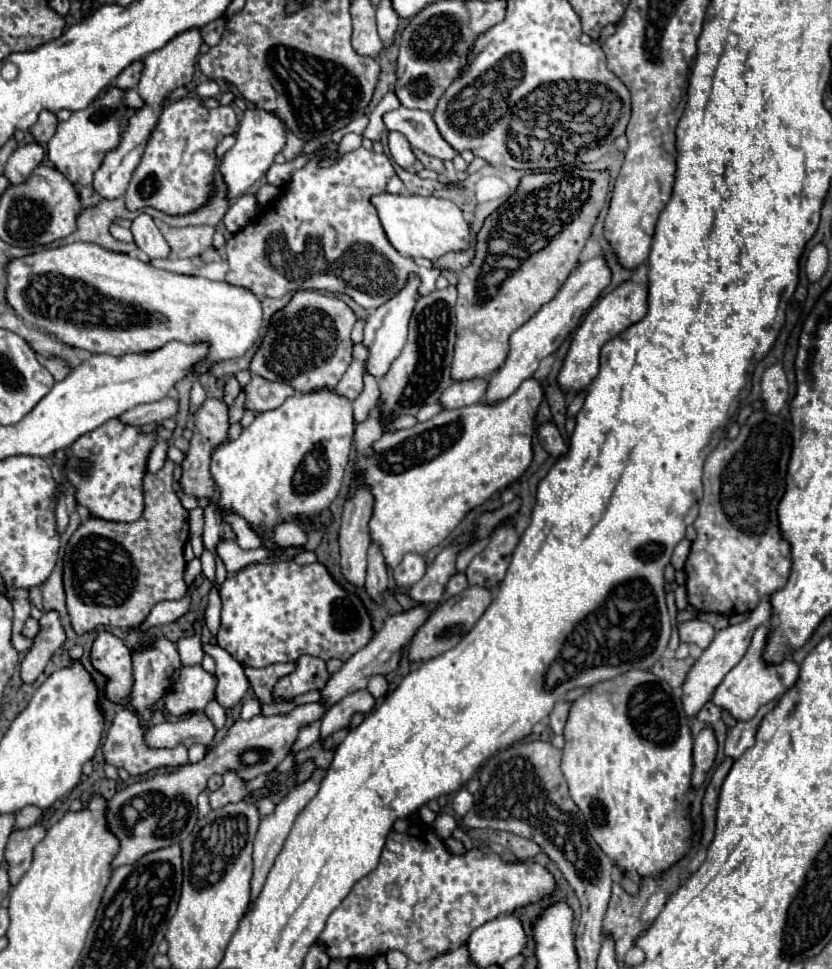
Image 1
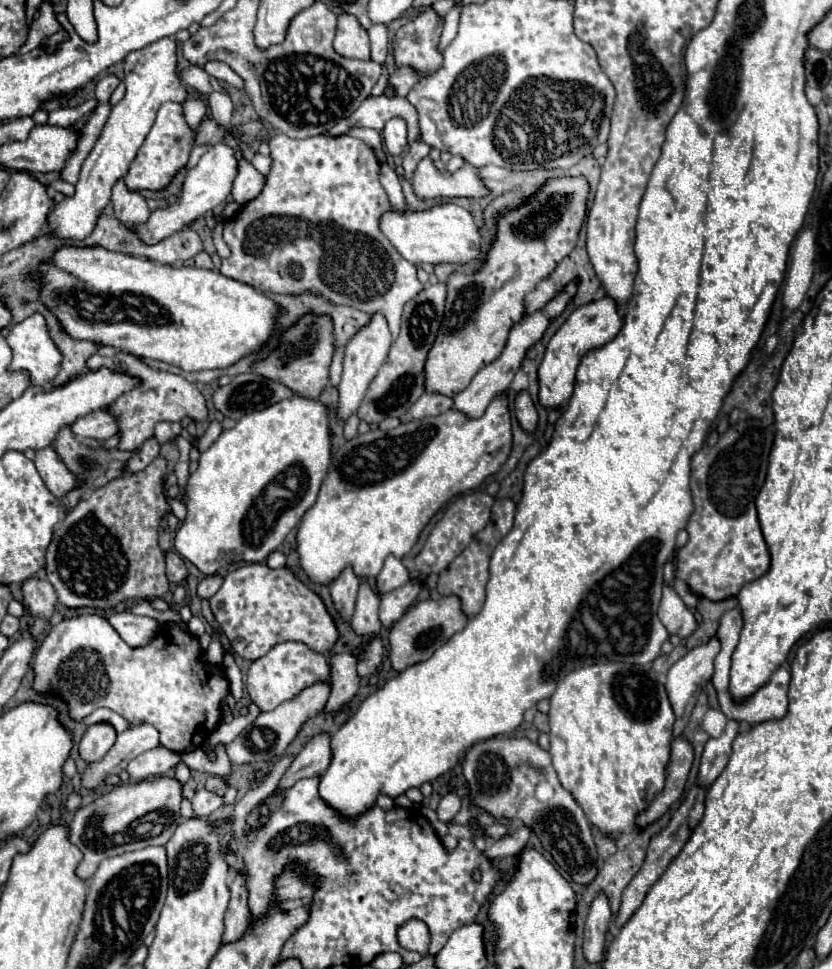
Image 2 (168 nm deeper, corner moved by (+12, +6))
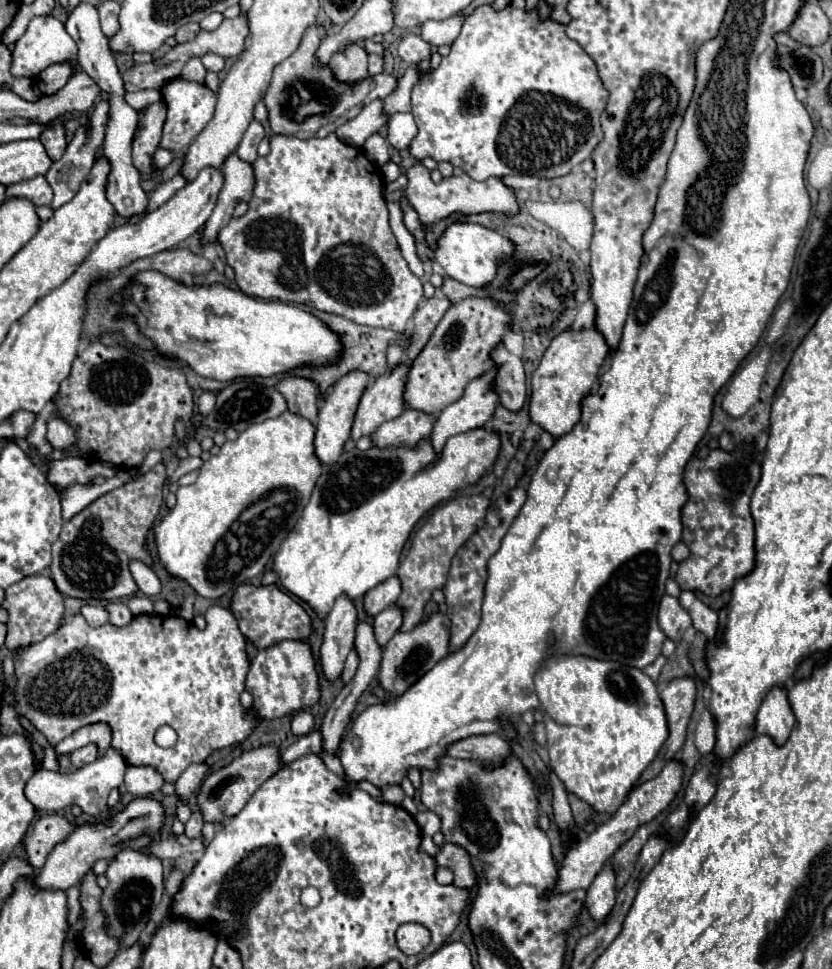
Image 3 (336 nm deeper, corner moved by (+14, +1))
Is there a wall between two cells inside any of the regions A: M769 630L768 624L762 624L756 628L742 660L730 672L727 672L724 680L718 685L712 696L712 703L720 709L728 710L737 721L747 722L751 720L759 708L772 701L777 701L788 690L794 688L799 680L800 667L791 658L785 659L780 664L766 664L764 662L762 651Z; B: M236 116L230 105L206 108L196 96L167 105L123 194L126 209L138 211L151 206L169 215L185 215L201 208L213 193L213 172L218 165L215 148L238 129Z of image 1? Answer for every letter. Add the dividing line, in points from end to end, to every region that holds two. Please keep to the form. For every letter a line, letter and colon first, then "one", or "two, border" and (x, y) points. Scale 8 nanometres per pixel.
A: one
B: one

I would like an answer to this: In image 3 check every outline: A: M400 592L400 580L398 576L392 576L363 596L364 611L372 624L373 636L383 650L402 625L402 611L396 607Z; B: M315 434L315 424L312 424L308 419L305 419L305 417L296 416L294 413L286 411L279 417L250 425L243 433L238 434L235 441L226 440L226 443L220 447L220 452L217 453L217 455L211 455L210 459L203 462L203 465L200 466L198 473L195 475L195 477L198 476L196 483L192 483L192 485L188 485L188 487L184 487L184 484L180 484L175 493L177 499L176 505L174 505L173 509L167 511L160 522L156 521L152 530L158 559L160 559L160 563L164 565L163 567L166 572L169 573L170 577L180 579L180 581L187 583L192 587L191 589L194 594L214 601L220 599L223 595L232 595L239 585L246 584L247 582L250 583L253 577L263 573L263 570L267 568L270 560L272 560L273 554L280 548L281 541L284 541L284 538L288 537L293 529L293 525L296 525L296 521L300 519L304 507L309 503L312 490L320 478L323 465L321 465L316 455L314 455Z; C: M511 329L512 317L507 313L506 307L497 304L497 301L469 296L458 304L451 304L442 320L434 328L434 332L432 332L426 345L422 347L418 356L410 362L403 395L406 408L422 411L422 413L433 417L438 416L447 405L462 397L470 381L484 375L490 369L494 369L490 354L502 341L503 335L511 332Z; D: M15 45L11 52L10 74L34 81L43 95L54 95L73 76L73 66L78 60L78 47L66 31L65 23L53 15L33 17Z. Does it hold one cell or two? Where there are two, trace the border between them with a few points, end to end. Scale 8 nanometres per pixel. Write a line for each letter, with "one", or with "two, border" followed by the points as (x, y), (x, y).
A: two, border (395, 604), (391, 604), (369, 619)
B: one
C: one
D: two, border (73, 65), (71, 63), (52, 64), (33, 80)

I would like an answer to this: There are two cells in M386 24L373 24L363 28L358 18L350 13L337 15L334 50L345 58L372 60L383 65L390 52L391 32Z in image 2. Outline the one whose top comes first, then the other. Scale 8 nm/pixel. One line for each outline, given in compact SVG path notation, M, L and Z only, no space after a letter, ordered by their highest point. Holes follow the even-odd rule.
M350 13L337 15L337 31L333 41L334 50L345 58L371 60L368 31L358 18Z
M373 23L370 25L370 28L367 28L370 41L371 60L377 62L379 65L383 65L387 58L386 56L390 52L391 32L388 36L388 29L391 28L386 24Z

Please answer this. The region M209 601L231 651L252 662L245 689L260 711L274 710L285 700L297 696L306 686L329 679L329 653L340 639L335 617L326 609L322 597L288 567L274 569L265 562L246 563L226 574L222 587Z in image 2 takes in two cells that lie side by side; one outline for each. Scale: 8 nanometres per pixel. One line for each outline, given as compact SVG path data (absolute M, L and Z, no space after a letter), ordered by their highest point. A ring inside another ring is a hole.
M265 562L246 563L223 579L220 590L210 598L210 607L231 651L254 662L282 642L302 642L313 652L329 656L340 639L335 617L303 580L288 567L270 568Z
M282 642L274 646L266 656L254 660L248 670L245 689L260 711L277 708L285 700L297 696L303 688L314 682L329 679L329 656L313 652L302 642Z

